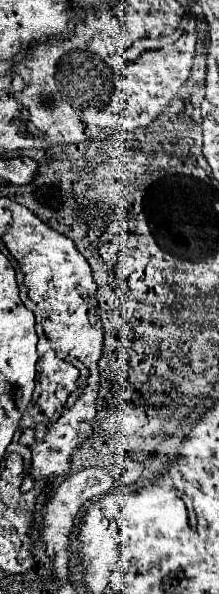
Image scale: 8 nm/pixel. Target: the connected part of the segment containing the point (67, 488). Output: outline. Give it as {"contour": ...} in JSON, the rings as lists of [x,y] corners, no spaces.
{"contour":[[[88,467],[88,469],[82,469],[82,471],[74,473],[74,475],[68,475],[64,479],[64,483],[56,489],[56,495],[44,507],[44,529],[42,529],[42,535],[46,539],[46,553],[50,555],[58,577],[62,577],[68,571],[68,559],[70,559],[68,557],[68,545],[70,545],[70,535],[72,535],[72,529],[74,529],[74,519],[76,519],[80,507],[86,501],[112,491],[114,487],[116,487],[116,479],[114,479],[114,475],[108,469]]]}

